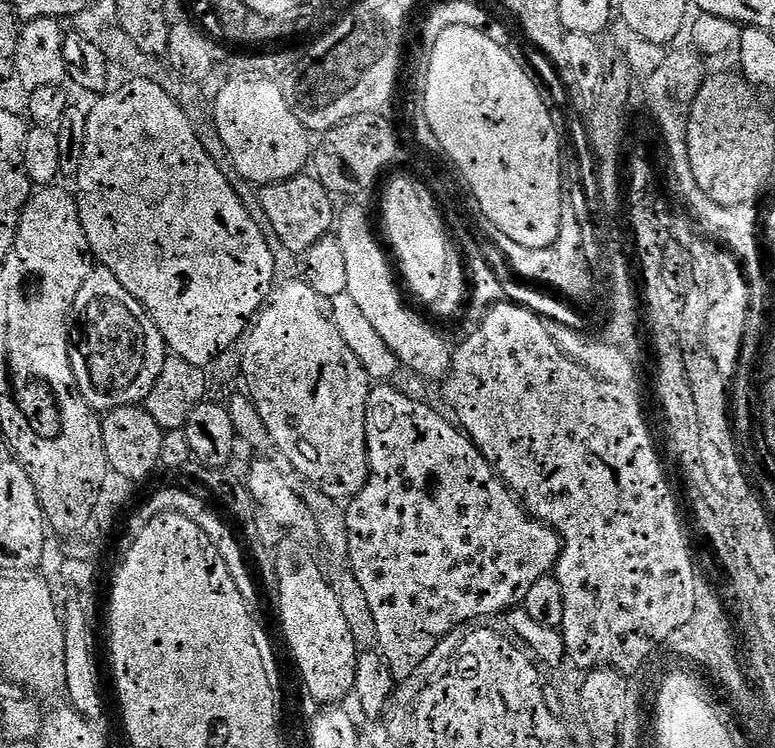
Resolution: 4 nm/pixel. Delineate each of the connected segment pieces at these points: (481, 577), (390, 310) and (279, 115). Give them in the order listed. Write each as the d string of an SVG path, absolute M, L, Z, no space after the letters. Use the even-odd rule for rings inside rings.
M376 386L368 393L368 401L364 406L364 438L368 447L368 480L364 487L351 497L347 505L347 521L349 535L349 567L364 591L366 601L372 611L372 617L378 630L379 649L394 672L403 667L404 656L412 656L416 660L424 656L431 657L435 653L437 644L449 637L455 628L475 621L475 616L492 616L495 612L503 613L517 603L518 597L527 589L528 585L545 574L551 573L560 555L561 538L554 529L536 519L508 485L497 483L496 496L488 496L488 480L495 481L497 474L490 466L490 462L480 453L471 440L447 415L439 416L428 404L399 392L392 386Z
M348 208L344 213L341 211L335 221L334 235L341 244L343 261L346 262L347 292L361 308L364 317L372 323L374 330L378 330L382 342L386 342L386 346L394 350L405 369L409 368L420 376L429 376L436 381L446 376L450 367L450 344L448 348L447 342L418 313L411 312L404 305L404 300L400 297L401 285L394 275L389 253L380 249L380 244L368 225L367 214L360 208Z
M263 78L257 84L226 82L222 84L220 92L214 97L211 107L219 116L218 134L230 154L232 164L238 170L238 174L242 174L242 178L249 180L253 186L288 180L292 176L301 175L307 169L304 168L307 164L309 167L310 144L308 148L308 139L310 139L310 133L307 128L302 126L302 122L298 122L294 110L290 110L282 90L274 81Z

